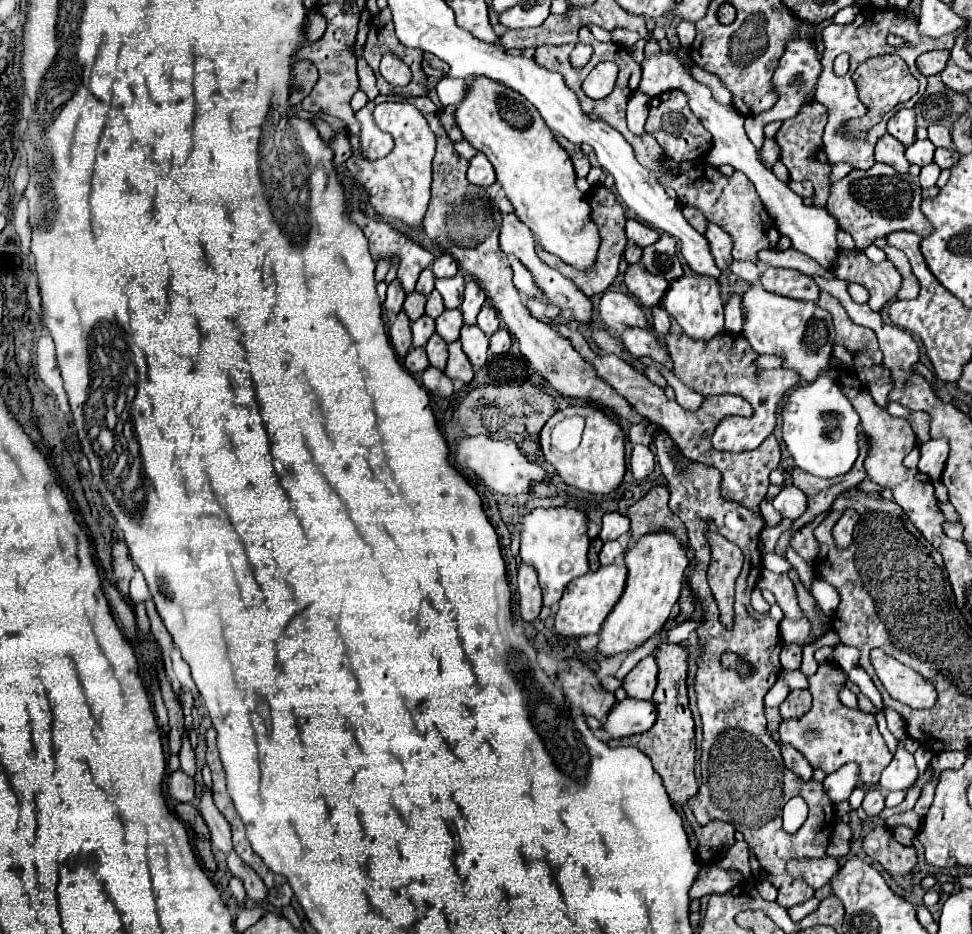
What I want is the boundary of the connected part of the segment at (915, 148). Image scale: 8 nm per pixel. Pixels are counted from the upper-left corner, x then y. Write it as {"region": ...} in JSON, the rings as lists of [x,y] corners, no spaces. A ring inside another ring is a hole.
{"region":[[[916,140],[912,146],[906,148],[906,158],[910,164],[926,166],[932,162],[934,156],[934,144],[930,140]]]}

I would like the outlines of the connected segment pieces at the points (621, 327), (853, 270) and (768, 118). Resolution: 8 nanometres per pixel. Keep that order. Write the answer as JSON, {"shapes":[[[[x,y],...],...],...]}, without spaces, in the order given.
{"shapes":[[[[606,292],[598,306],[598,318],[614,332],[622,334],[628,328],[652,330],[646,312],[634,298],[622,292]]],[[[840,250],[834,274],[846,282],[862,284],[870,294],[868,306],[876,312],[896,298],[898,284],[902,282],[902,276],[898,276],[894,266],[876,266],[862,252],[852,254],[848,250]]],[[[800,22],[800,28],[798,28],[798,38],[796,40],[788,40],[788,46],[786,46],[786,52],[784,56],[780,58],[780,66],[774,74],[774,86],[776,90],[780,92],[780,100],[770,108],[770,110],[764,110],[756,116],[750,116],[746,118],[746,132],[750,136],[750,140],[754,142],[754,146],[758,150],[762,150],[764,146],[764,126],[770,124],[770,122],[776,122],[776,120],[784,120],[784,118],[790,118],[790,116],[796,116],[798,114],[798,108],[806,102],[806,94],[816,90],[816,84],[818,84],[818,76],[822,72],[822,64],[820,60],[816,58],[816,42],[814,42],[814,32],[816,32],[816,26],[810,26],[806,22]]]]}

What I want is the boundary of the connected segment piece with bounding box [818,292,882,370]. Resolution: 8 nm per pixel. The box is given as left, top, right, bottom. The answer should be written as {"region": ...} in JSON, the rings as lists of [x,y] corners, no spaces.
{"region":[[[826,292],[820,294],[818,304],[834,318],[836,346],[832,354],[842,362],[844,368],[850,366],[852,370],[858,370],[860,366],[882,364],[882,352],[878,348],[874,332],[858,330],[858,324],[854,324],[848,314],[842,314],[842,304],[838,304],[838,300],[834,300],[832,296],[826,296]]]}

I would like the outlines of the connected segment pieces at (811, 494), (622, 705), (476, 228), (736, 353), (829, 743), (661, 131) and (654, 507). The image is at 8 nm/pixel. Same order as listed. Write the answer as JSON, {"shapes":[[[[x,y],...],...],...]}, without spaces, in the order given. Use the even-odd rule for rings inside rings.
{"shapes":[[[[862,436],[860,438],[860,450],[859,456],[854,462],[854,468],[846,474],[846,476],[838,476],[838,478],[818,478],[818,476],[810,476],[806,472],[802,472],[800,468],[796,468],[792,472],[792,482],[796,488],[800,488],[806,498],[808,498],[808,510],[792,522],[792,528],[790,532],[796,532],[800,530],[802,526],[806,526],[808,522],[812,522],[818,514],[822,512],[828,512],[834,498],[842,492],[842,490],[850,490],[850,488],[856,488],[862,480],[867,476],[864,473],[864,458],[866,458],[866,452],[868,452],[868,444],[866,444],[866,438]]],[[[626,698],[610,710],[604,730],[610,732],[614,738],[622,738],[650,730],[654,722],[656,722],[656,706],[652,704],[652,700]]],[[[428,104],[428,108],[424,110],[424,116],[428,120],[434,120],[434,134],[438,140],[436,158],[434,158],[432,198],[428,202],[428,210],[422,220],[426,234],[446,254],[450,254],[464,272],[468,272],[470,276],[474,276],[480,282],[486,296],[492,300],[494,308],[498,310],[500,318],[506,322],[510,334],[518,340],[520,352],[550,382],[550,386],[554,390],[558,390],[562,396],[608,406],[622,418],[630,420],[632,424],[642,422],[644,418],[640,414],[636,414],[634,408],[630,408],[626,404],[626,400],[622,400],[622,396],[618,396],[604,380],[598,380],[598,376],[594,376],[594,368],[590,368],[590,364],[586,364],[578,356],[578,352],[572,348],[572,344],[566,338],[562,338],[554,328],[536,320],[530,314],[530,310],[526,308],[518,290],[512,284],[512,270],[510,270],[508,256],[498,246],[500,220],[490,218],[494,214],[494,206],[492,206],[490,198],[486,196],[486,188],[474,186],[466,180],[468,160],[464,160],[456,154],[452,140],[448,138],[446,130],[440,124],[440,110],[434,104]]],[[[668,332],[664,336],[666,348],[674,360],[674,374],[690,388],[702,396],[720,396],[720,394],[738,394],[750,402],[754,414],[751,418],[738,417],[738,420],[724,420],[712,435],[712,444],[718,450],[744,452],[758,448],[776,428],[776,410],[782,396],[800,384],[800,374],[790,368],[770,368],[758,370],[756,360],[758,352],[748,344],[742,334],[720,332],[712,340],[692,340],[686,334]]],[[[820,664],[818,672],[808,680],[814,698],[812,710],[800,720],[784,720],[780,724],[780,742],[802,750],[812,768],[822,768],[826,774],[838,770],[846,762],[856,762],[860,764],[860,780],[872,786],[878,784],[882,770],[892,762],[894,754],[888,750],[882,734],[878,732],[876,718],[860,710],[846,710],[838,702],[838,684],[844,684],[844,672],[836,664]]],[[[678,90],[664,92],[664,94],[650,100],[650,114],[646,120],[646,132],[650,132],[658,140],[658,144],[662,144],[662,148],[666,148],[666,154],[676,162],[690,162],[694,158],[706,156],[712,148],[710,132],[694,116],[694,112],[688,106],[686,96]]],[[[658,486],[628,508],[628,518],[632,524],[632,542],[654,530],[668,530],[676,534],[686,546],[686,528],[682,520],[668,508],[668,496],[670,494],[666,492],[666,486]]]]}

